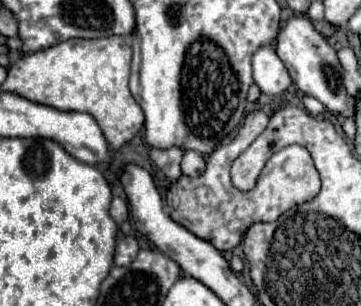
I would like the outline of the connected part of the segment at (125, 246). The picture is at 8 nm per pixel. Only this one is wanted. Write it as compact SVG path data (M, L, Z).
M121 236L115 248L115 266L129 266L129 262L133 262L137 252L139 252L137 240L133 236Z

